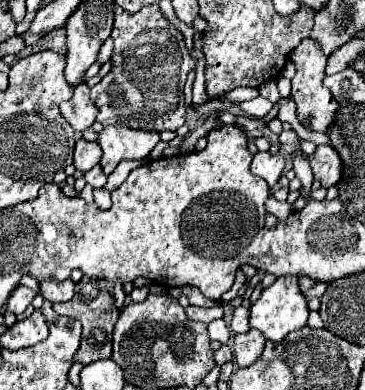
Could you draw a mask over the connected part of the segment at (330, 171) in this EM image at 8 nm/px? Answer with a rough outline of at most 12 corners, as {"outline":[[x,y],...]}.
{"outline":[[332,146],[310,156],[324,188],[340,182],[344,164]]}

